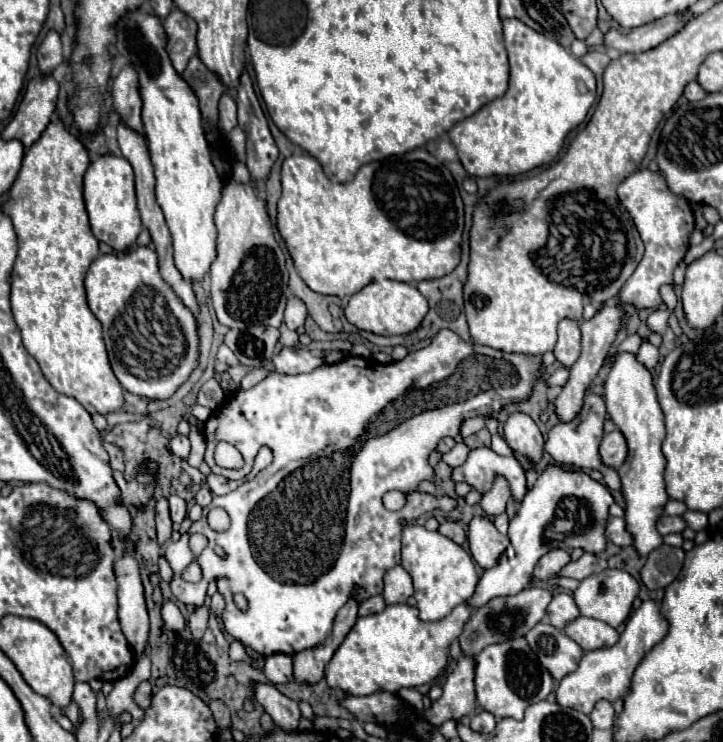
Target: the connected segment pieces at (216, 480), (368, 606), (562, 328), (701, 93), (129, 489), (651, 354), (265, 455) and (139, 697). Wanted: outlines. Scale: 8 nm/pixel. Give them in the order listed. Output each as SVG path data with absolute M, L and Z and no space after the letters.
M211 473L209 477L207 477L207 485L209 485L209 489L213 491L213 495L225 495L225 493L229 493L229 491L233 491L235 487L239 487L243 481L229 481L229 479L225 479L225 477L221 477L221 475L215 475L215 473Z
M373 595L373 597L369 597L367 601L363 601L361 603L361 615L371 615L371 613L379 613L379 611L383 611L385 609L385 601L383 601L383 597L381 595Z
M569 319L559 323L559 339L553 353L563 367L571 367L575 363L579 357L579 323L571 323Z
M697 81L687 83L687 87L685 87L685 97L687 97L689 101L699 101L699 99L703 99L705 95L707 95L707 91L705 91Z
M147 461L147 473L141 473L137 475L133 481L125 481L123 473L115 471L113 477L121 489L121 499L123 503L127 505L143 505L151 499L153 495L153 487L155 487L155 481L151 479L151 473L155 471L155 463Z
M643 341L641 349L635 353L635 357L637 357L637 361L643 363L647 369L653 369L653 367L657 365L657 361L659 361L659 349L653 347L651 343Z
M261 447L259 449L259 453L257 453L257 457L255 457L255 465L253 465L253 471L249 473L249 477L245 477L243 481L247 481L247 479L253 479L261 469L265 469L269 463L273 461L273 455L271 455L271 449L269 447Z
M141 681L133 693L133 699L139 707L147 709L151 705L151 683L149 681Z

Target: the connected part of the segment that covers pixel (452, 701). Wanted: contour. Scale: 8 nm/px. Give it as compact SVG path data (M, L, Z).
M461 657L453 673L447 675L443 695L437 701L431 701L431 707L425 709L425 719L447 721L447 719L461 719L463 715L473 713L477 705L473 675L475 675L473 657Z

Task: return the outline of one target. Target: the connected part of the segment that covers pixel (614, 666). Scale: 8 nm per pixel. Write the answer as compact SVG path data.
M653 599L643 601L641 607L631 613L631 617L629 617L629 621L625 625L625 631L621 633L617 645L587 651L583 655L577 671L569 673L567 677L563 677L559 681L559 687L555 691L557 693L557 703L561 707L571 707L571 709L577 709L577 711L589 715L597 701L607 699L607 701L613 703L615 699L625 697L627 691L629 691L635 667L667 635L667 631L669 631L669 623L661 615L659 603L653 601Z

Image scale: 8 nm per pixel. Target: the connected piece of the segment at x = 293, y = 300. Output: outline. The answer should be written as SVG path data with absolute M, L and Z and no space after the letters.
M289 297L287 299L287 309L285 309L285 323L289 329L297 329L305 323L307 317L307 307L299 297Z

